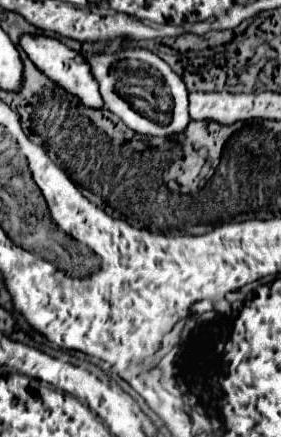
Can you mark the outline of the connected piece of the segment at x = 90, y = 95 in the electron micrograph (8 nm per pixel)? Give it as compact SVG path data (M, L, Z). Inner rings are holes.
M21 34L19 46L23 48L23 52L31 58L31 62L33 62L41 72L45 72L53 82L57 82L57 84L59 84L61 88L65 88L67 92L75 94L85 106L89 106L89 108L101 108L101 106L103 106L101 94L99 94L99 90L97 90L97 82L93 80L93 76L91 76L91 72L89 72L87 60L85 60L79 52L75 52L75 50L67 48L65 44L61 44L59 40L55 40L55 38L51 38L51 36L43 36L43 34L37 34L37 36Z

